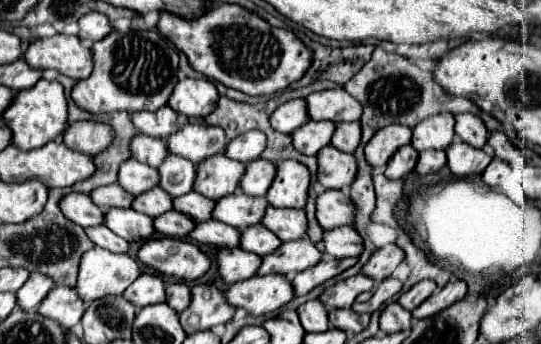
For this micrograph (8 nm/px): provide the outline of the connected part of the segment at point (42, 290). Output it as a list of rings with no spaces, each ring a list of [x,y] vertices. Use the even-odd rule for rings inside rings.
[[[32,273],[30,279],[24,283],[24,287],[16,293],[18,305],[20,305],[24,311],[36,309],[36,307],[46,299],[46,295],[48,295],[52,289],[54,289],[54,281],[52,281],[48,275]]]

